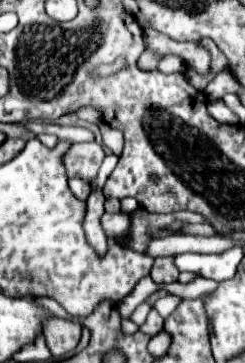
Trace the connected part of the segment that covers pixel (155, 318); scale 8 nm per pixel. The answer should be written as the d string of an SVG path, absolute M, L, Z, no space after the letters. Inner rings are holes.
M151 309L151 313L149 313L149 317L147 317L147 321L139 327L143 333L149 333L149 335L157 335L161 329L163 329L163 317L155 311L155 309Z

